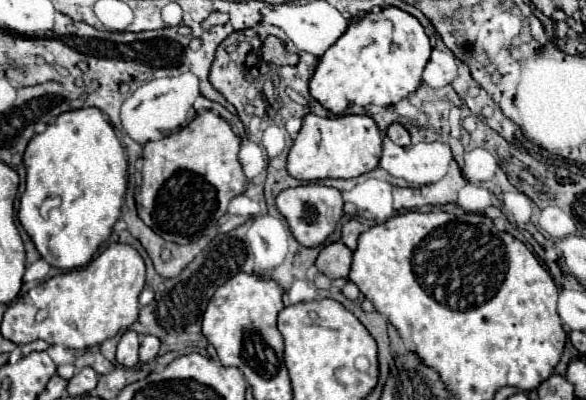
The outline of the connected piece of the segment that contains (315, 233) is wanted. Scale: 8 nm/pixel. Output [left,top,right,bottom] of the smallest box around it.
[275,183,343,247]

